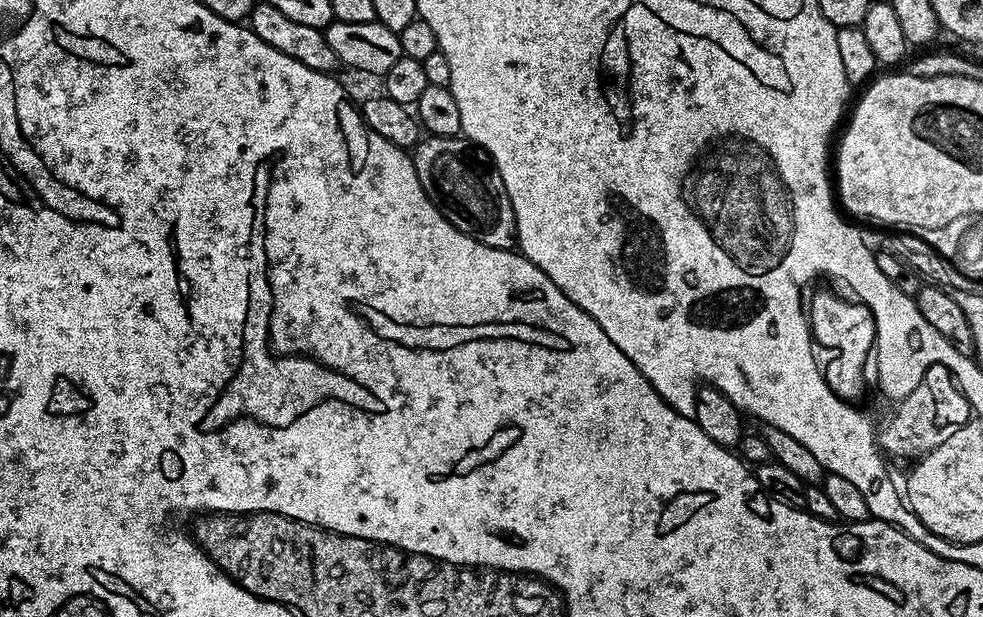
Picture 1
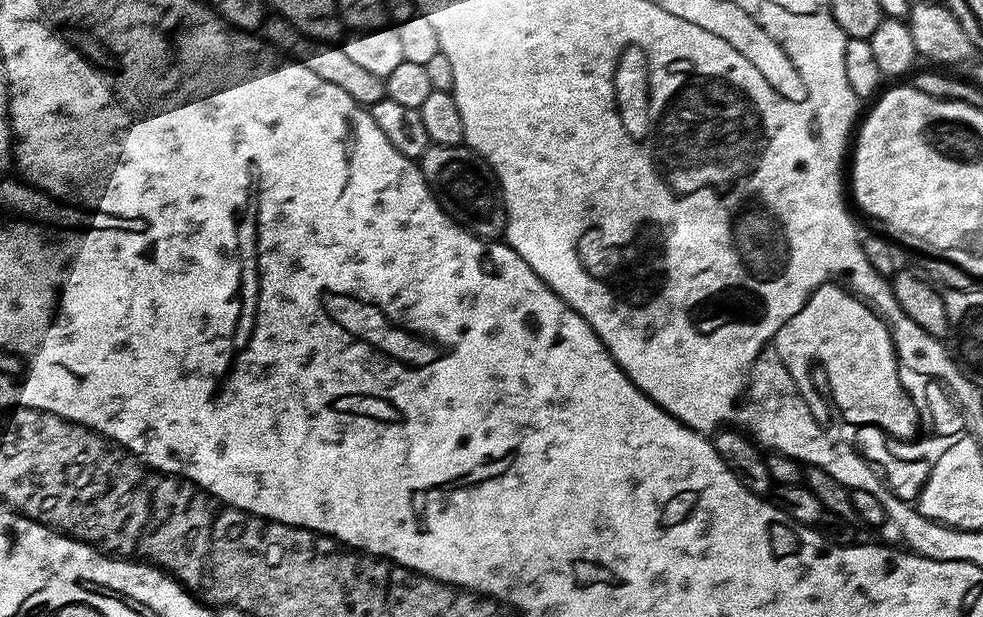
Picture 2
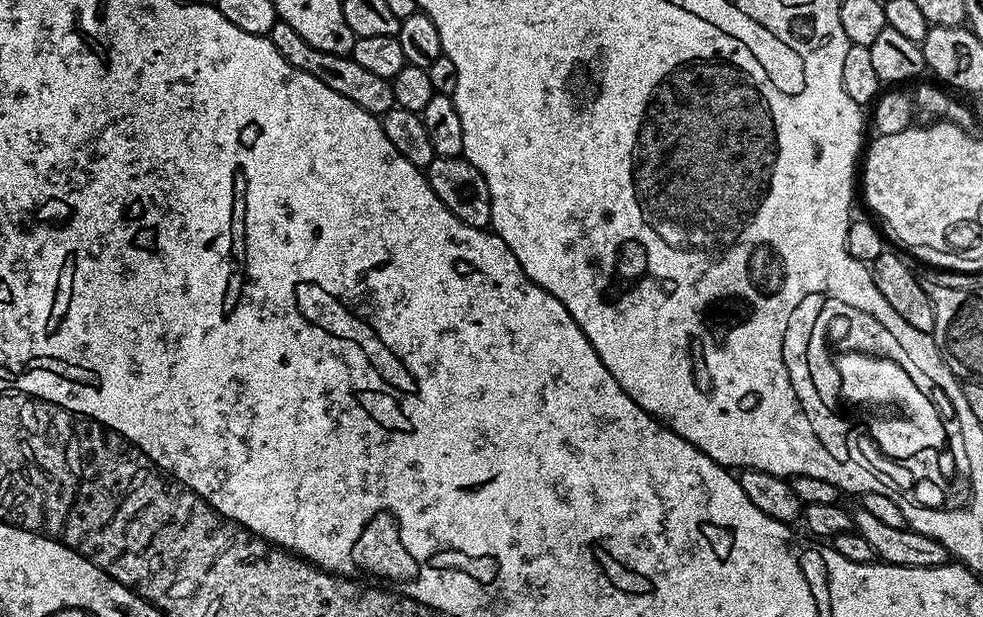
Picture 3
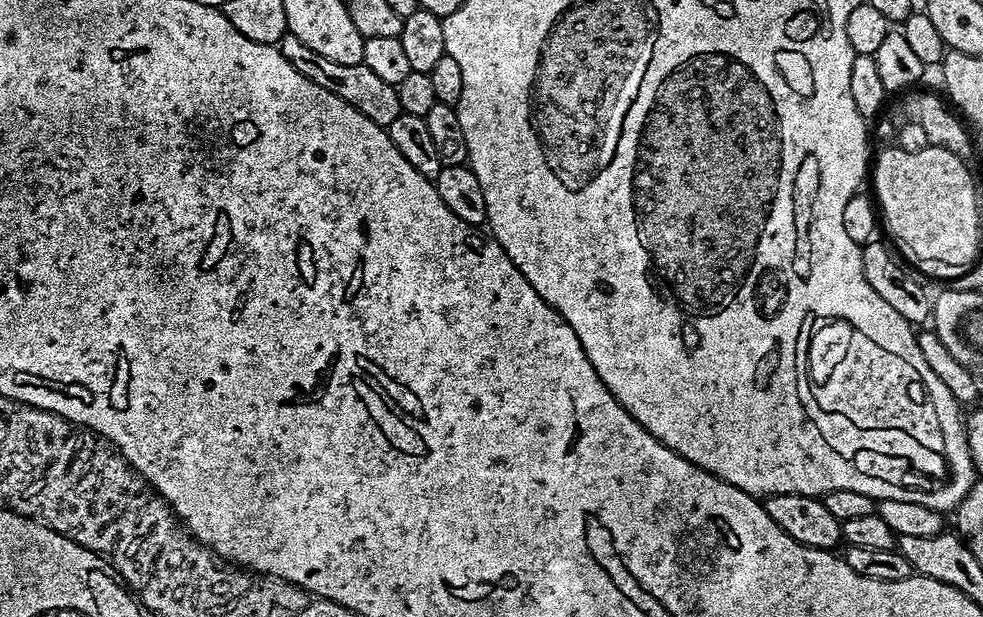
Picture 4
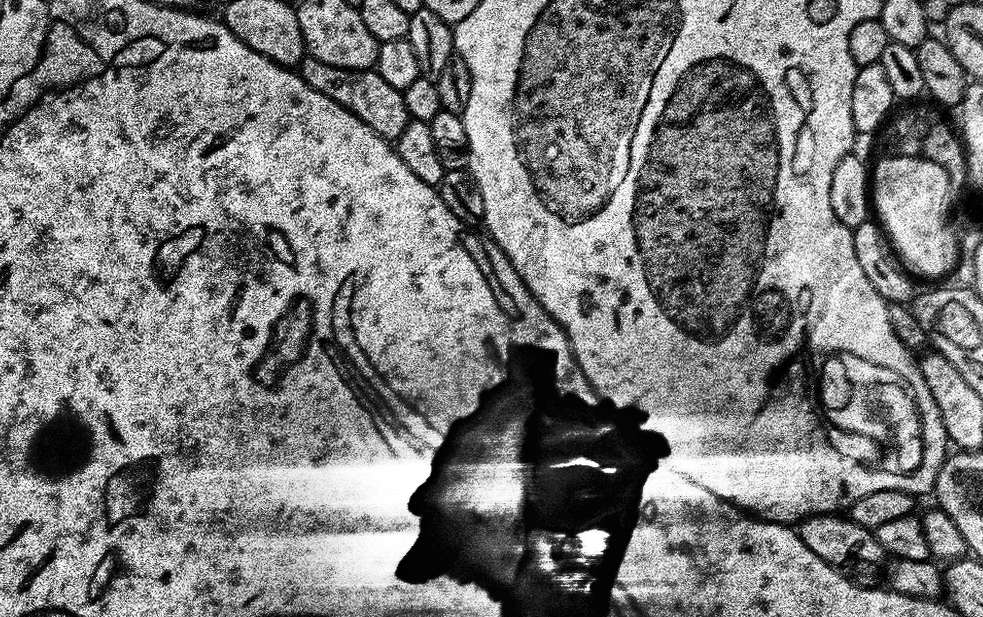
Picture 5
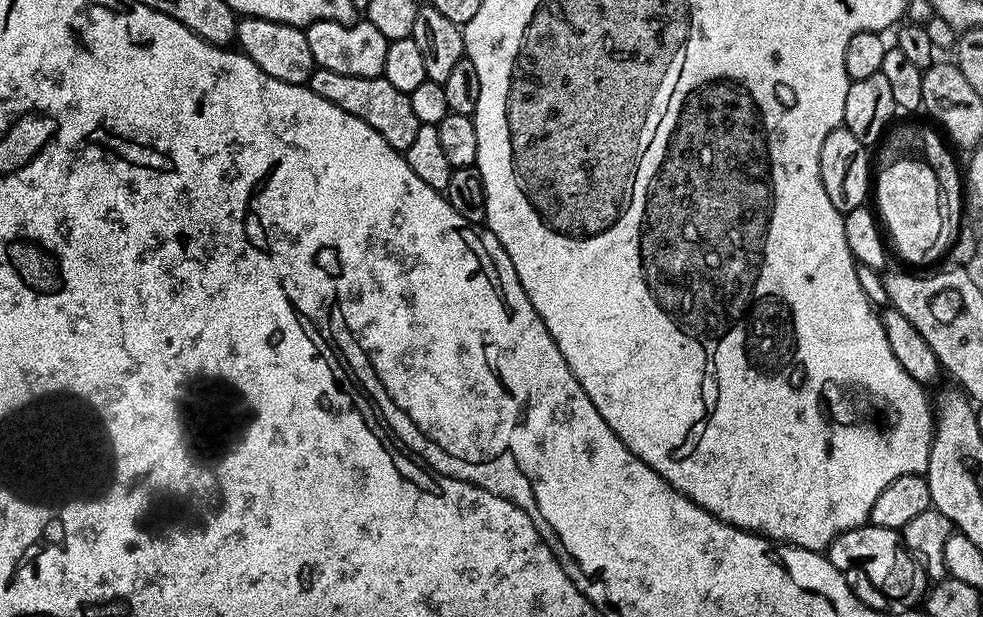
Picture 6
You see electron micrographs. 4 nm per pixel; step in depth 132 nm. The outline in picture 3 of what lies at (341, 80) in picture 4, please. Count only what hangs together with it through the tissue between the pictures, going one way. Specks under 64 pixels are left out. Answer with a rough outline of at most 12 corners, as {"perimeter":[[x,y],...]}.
{"perimeter":[[277,19],[270,39],[290,66],[382,118],[392,81],[326,54]]}

